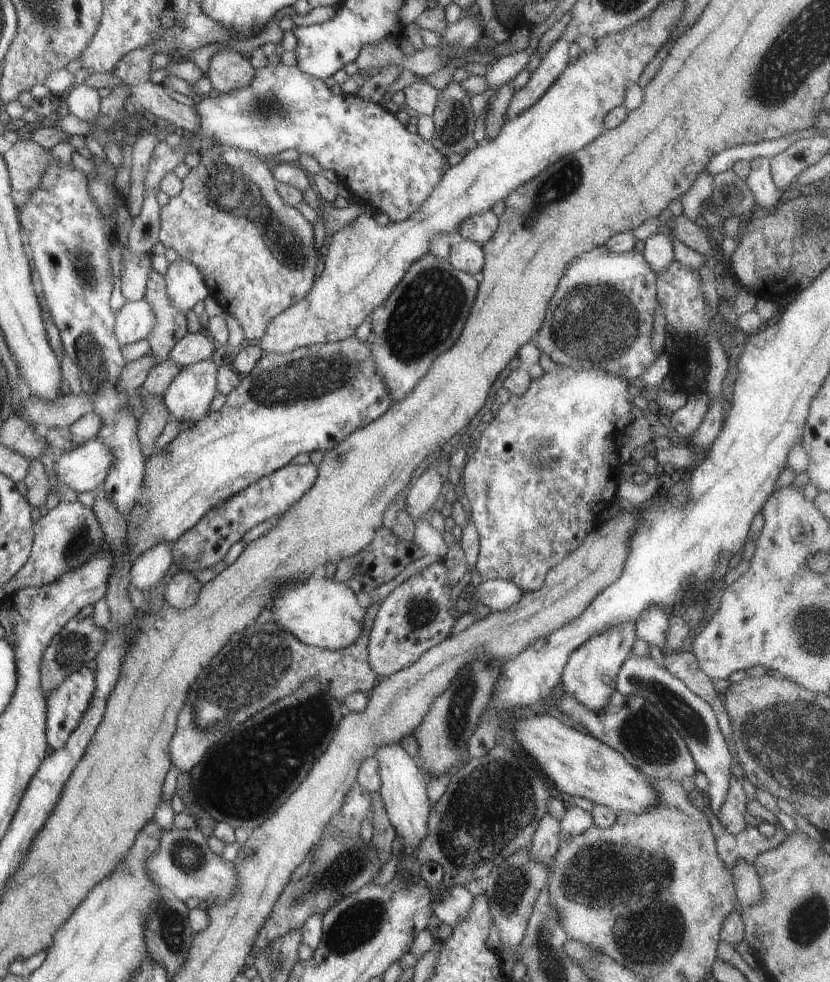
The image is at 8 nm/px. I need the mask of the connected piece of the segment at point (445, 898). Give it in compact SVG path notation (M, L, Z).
M455 886L443 892L441 899L433 904L433 913L451 927L468 918L473 903L472 894L465 886Z

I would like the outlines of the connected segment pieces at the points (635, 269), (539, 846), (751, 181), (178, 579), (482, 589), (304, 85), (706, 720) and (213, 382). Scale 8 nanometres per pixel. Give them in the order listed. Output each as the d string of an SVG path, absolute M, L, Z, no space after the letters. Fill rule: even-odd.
M602 245L568 264L535 344L558 366L598 369L636 379L659 356L650 343L658 303L657 276L645 256L635 250L615 253Z
M546 813L539 822L533 841L529 848L529 855L541 863L548 864L558 850L561 821L550 813Z
M754 157L750 160L749 177L745 180L753 192L757 212L774 211L780 204L783 190L779 189L771 175L769 157Z
M178 571L165 586L166 606L185 609L192 606L198 598L202 583L190 571Z
M487 579L473 590L473 598L477 602L489 606L492 611L505 611L514 606L524 594L516 583L505 579Z
M281 62L279 64L267 63L264 67L257 68L254 71L254 76L251 82L245 87L240 87L227 93L219 93L218 96L212 98L212 96L206 95L197 100L194 105L196 114L200 116L199 127L197 128L197 133L193 133L191 140L185 141L183 138L175 146L170 146L166 141L160 141L156 148L152 151L148 174L146 175L145 184L145 194L147 190L155 190L157 194L160 190L159 184L161 178L170 171L173 171L180 163L184 163L184 157L186 156L187 150L196 150L200 154L202 149L209 149L216 145L222 145L223 147L237 148L240 150L250 151L258 156L268 156L274 157L282 150L288 150L288 148L294 148L299 154L310 154L312 158L315 158L322 169L334 170L339 178L339 182L344 184L345 188L350 191L353 195L357 194L365 200L366 204L370 204L374 208L374 212L380 212L388 214L389 219L392 223L403 221L404 219L410 218L410 215L415 213L421 204L429 197L432 189L440 182L442 164L444 164L444 154L438 150L437 146L431 141L427 141L422 138L418 133L412 133L407 129L407 126L402 124L400 120L395 115L393 108L387 107L382 103L366 102L362 100L358 95L349 95L346 93L333 94L330 88L324 83L321 78L316 78L302 72L297 66L286 66Z
M629 656L618 671L615 690L623 695L642 696L649 703L654 703L663 717L671 722L672 726L682 735L697 768L708 777L707 793L709 794L710 809L717 816L729 791L733 757L727 747L726 739L721 733L713 708L697 694L694 694L677 676L668 672L666 667L658 665L652 657Z
M212 359L186 365L163 394L163 403L172 418L193 420L205 417L217 392L217 369Z

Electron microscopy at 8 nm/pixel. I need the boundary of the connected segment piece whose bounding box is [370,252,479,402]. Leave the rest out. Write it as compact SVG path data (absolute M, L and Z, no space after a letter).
M428 252L412 263L390 296L373 310L370 314L373 336L370 348L377 375L389 388L393 402L404 398L428 372L432 361L458 341L478 289L479 282L473 274L458 270L448 259L436 258Z

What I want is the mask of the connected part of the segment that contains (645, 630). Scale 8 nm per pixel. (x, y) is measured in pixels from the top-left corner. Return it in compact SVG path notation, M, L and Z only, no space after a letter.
M658 605L643 610L635 622L637 638L644 639L648 644L659 648L663 647L666 644L666 634L669 629L668 620L669 613Z

